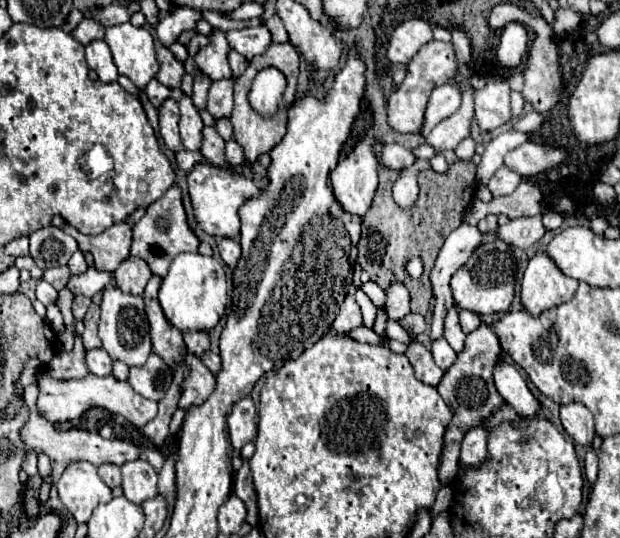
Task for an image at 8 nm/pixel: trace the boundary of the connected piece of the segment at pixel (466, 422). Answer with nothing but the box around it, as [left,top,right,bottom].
[438,322,504,472]

